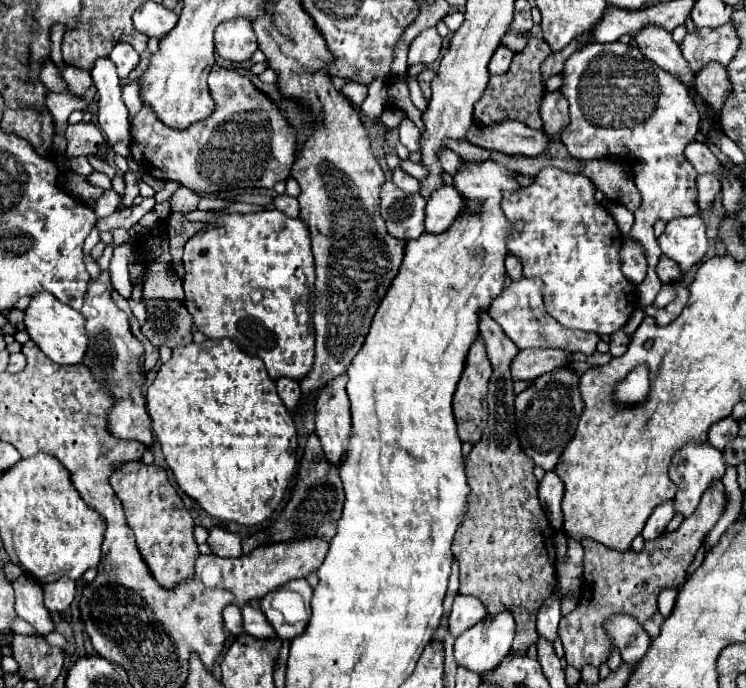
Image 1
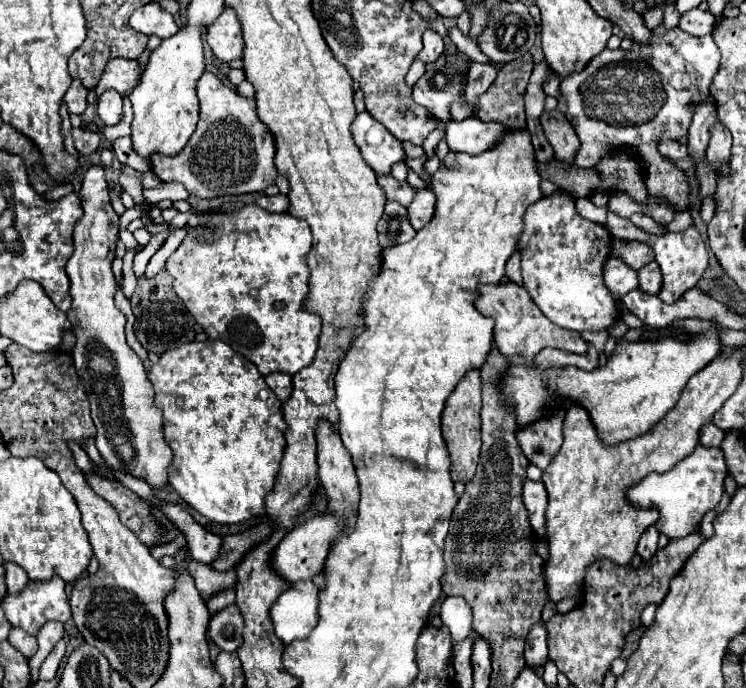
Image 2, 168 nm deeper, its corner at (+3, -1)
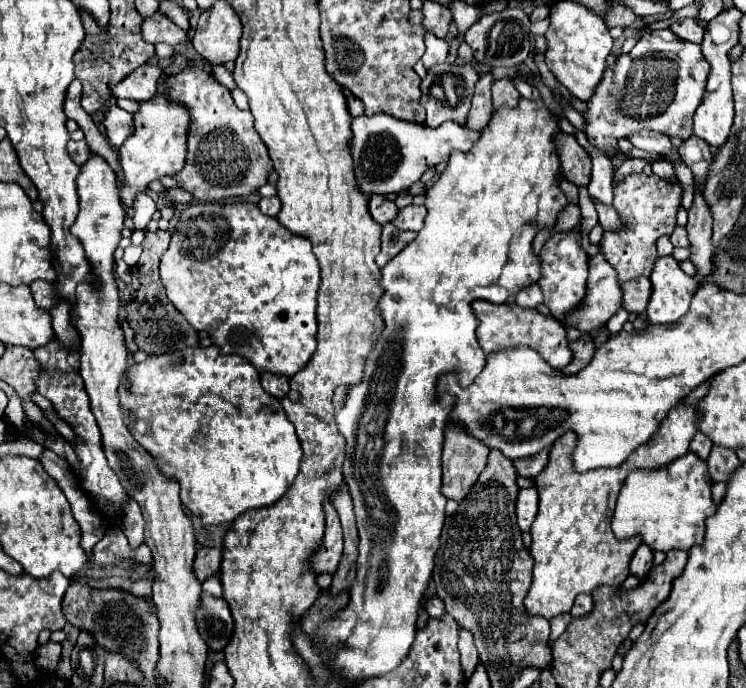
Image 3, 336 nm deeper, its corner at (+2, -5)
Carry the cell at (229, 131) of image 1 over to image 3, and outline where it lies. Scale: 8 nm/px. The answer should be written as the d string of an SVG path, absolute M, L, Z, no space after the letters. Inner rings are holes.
M188 68L168 78L170 100L182 102L190 108L190 132L188 132L188 156L184 168L172 178L180 188L188 190L200 202L224 200L234 196L248 196L268 182L272 170L266 144L254 128L250 110L240 110L228 88L216 82L216 78L202 68Z

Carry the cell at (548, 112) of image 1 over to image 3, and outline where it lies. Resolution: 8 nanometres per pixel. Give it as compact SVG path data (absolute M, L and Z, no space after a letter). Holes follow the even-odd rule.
M558 132L554 136L554 142L558 148L560 166L566 180L570 180L576 186L588 186L592 170L592 160L588 152L578 144L578 140L572 134L566 132Z

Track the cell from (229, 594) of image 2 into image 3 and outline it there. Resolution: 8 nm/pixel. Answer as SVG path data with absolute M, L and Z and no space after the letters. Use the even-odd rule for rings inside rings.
M208 578L204 584L202 584L202 590L204 592L208 592L208 594L212 594L212 596L218 596L218 598L222 598L222 584L220 584L220 578Z

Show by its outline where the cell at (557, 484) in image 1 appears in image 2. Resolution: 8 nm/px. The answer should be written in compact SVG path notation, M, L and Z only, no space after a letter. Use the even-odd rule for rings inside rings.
M527 480L523 486L523 504L529 514L529 524L537 536L545 536L545 508L547 508L547 492L541 482Z

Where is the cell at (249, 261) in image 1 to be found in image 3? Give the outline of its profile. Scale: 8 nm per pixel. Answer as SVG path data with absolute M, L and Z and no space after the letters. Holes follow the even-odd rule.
M206 202L188 206L180 214L172 242L160 260L160 280L166 288L168 300L196 330L206 330L222 352L246 358L260 374L272 372L294 376L308 364L318 346L316 296L320 268L312 244L286 230L276 218L262 214L256 204Z

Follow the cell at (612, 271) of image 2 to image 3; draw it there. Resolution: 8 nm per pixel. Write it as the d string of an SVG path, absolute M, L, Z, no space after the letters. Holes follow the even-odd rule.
M602 254L590 258L588 292L582 306L570 314L568 326L582 332L590 332L606 324L622 308L622 284L618 284L618 274L604 260Z

